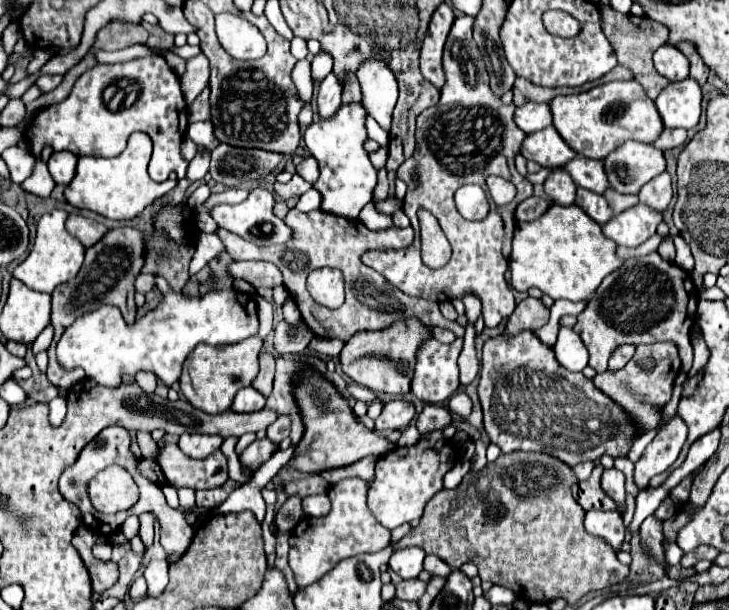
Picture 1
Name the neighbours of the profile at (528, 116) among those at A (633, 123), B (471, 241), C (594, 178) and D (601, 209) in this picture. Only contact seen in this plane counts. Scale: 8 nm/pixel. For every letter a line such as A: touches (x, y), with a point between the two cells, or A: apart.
A: touches (551, 114)
B: touches (517, 124)
C: apart
D: apart

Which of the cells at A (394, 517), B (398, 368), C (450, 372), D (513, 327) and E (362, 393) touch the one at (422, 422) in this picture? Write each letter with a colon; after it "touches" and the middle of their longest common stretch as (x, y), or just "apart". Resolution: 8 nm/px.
A: touches (433, 431)
B: apart
C: touches (435, 404)
D: apart
E: apart

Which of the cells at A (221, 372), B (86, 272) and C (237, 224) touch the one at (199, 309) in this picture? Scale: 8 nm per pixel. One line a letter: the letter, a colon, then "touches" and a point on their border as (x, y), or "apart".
A: touches (212, 345)
B: touches (73, 322)
C: apart

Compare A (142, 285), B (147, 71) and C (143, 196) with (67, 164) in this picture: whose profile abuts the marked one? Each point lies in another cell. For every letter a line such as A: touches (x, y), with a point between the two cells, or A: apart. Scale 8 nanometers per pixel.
A: apart
B: touches (66, 150)
C: touches (75, 172)

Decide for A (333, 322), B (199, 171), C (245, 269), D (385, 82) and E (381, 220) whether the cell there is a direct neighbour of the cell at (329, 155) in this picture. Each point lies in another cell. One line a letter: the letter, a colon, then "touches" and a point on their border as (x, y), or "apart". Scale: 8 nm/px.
A: touches (338, 214)
B: apart
C: apart
D: touches (364, 107)
E: touches (363, 207)

